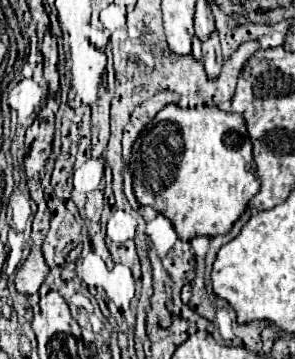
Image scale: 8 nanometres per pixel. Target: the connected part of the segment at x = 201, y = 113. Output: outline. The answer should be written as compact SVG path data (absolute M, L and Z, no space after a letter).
M167 104L137 136L129 166L137 202L167 216L181 240L227 234L247 208L249 200L259 192L259 176L255 172L253 146L245 120L241 114L223 112L217 106L181 108L177 104Z

